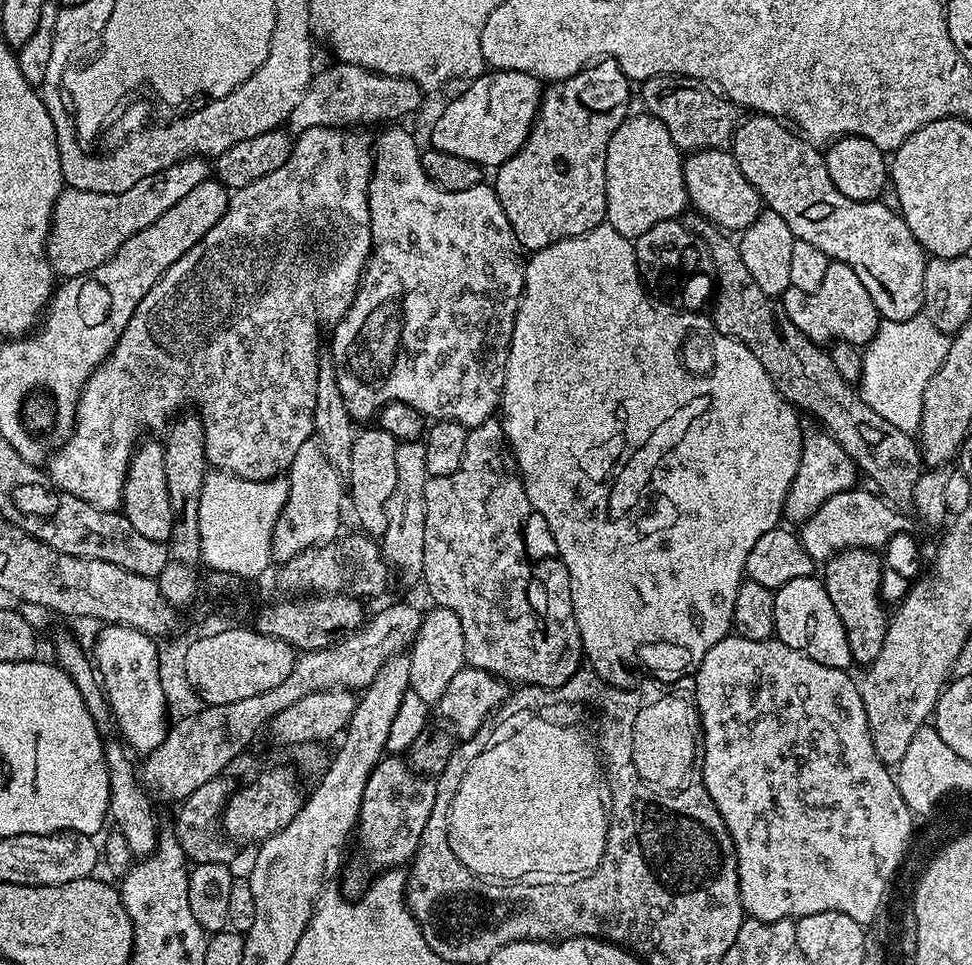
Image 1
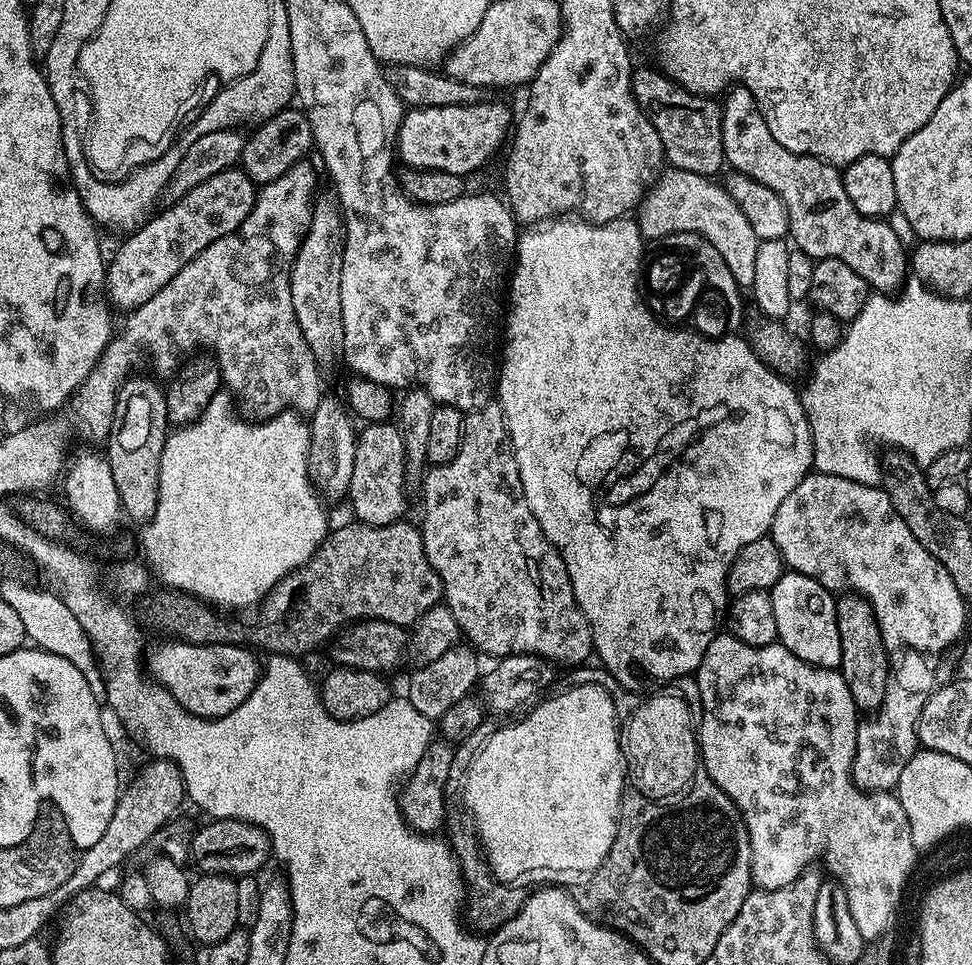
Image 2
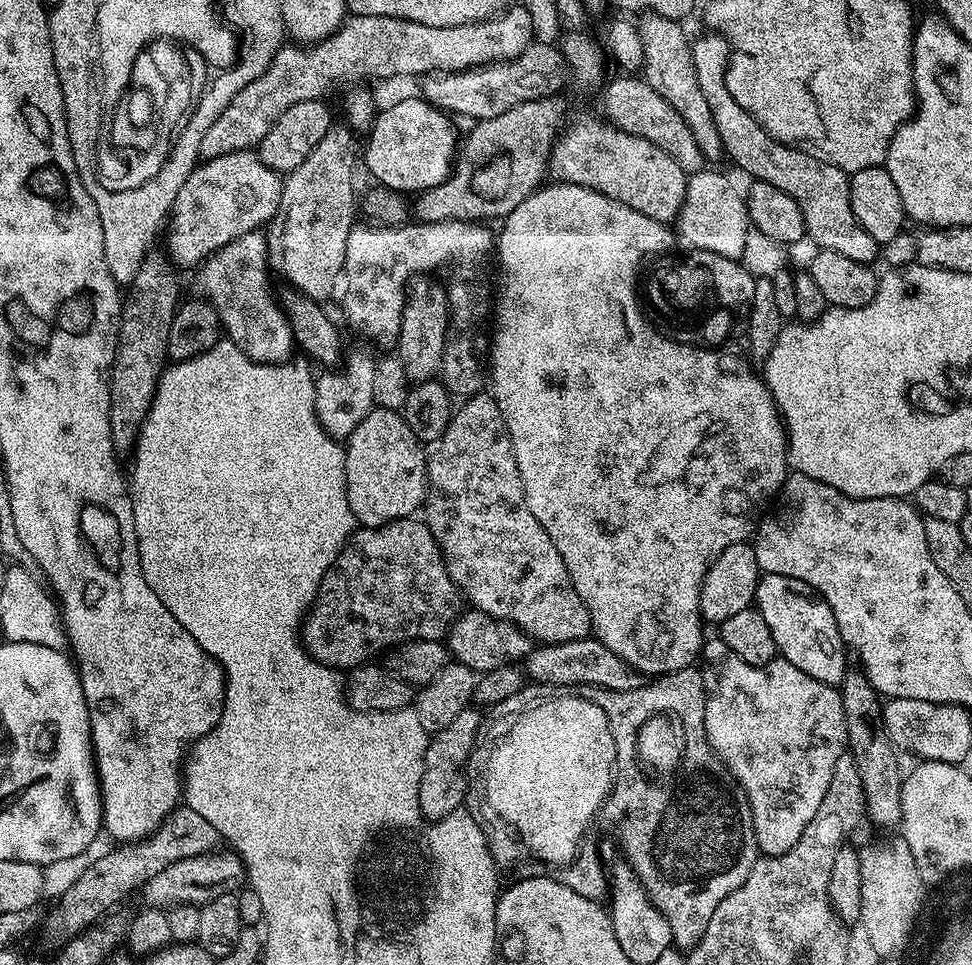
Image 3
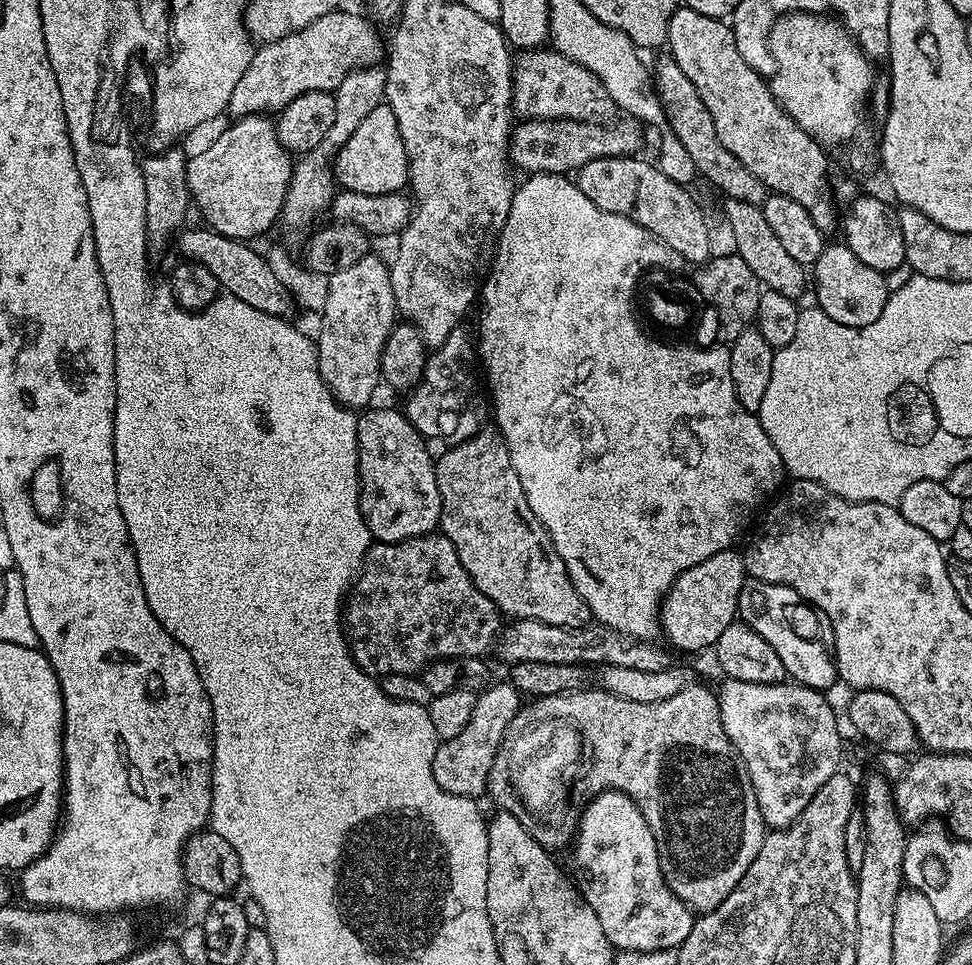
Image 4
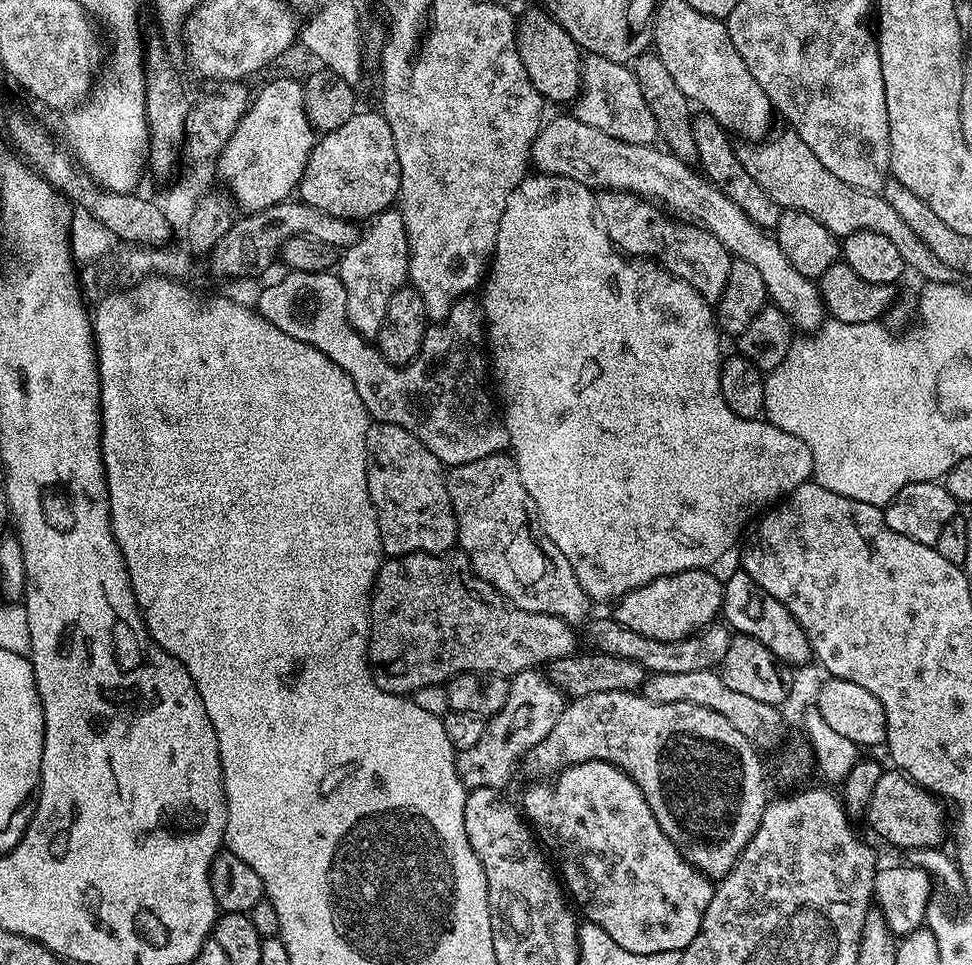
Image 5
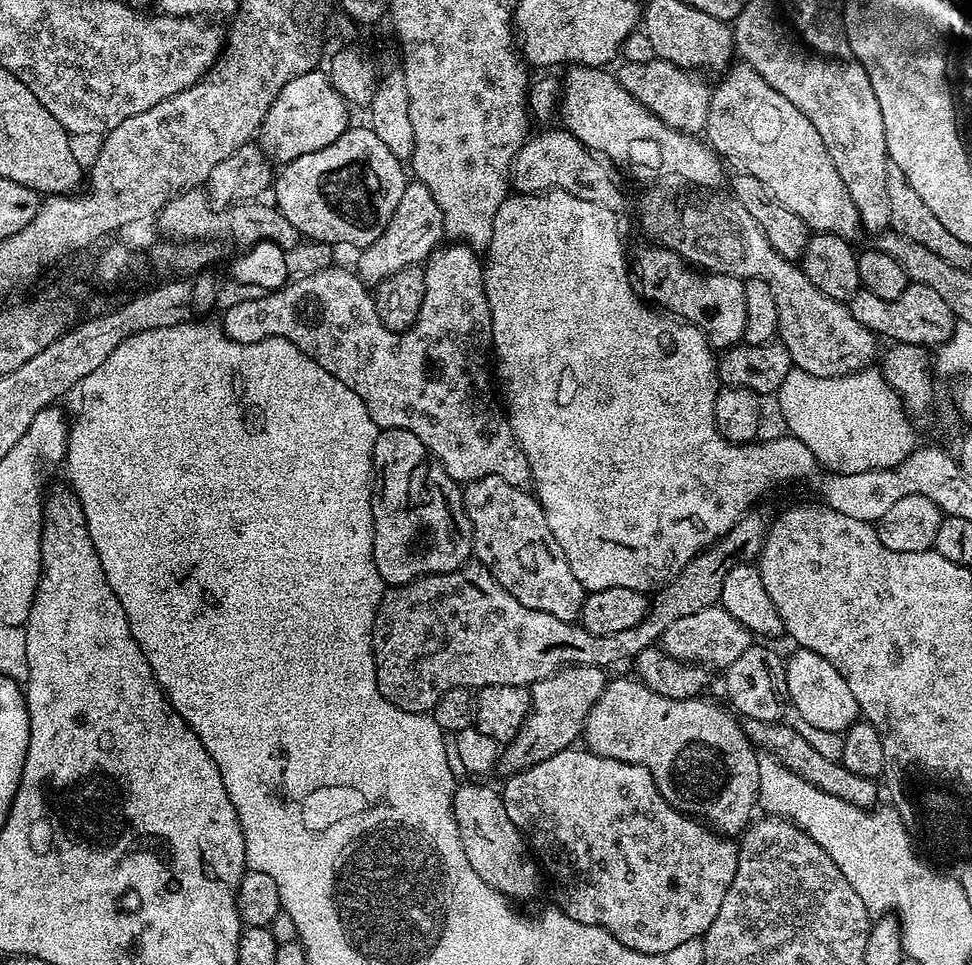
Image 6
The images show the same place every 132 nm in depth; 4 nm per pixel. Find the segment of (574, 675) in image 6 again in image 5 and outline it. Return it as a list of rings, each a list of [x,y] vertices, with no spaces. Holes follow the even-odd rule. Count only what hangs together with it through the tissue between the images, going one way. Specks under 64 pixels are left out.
[[[531,668],[522,670],[511,677],[510,694],[506,698],[506,706],[497,716],[485,723],[482,738],[474,742],[474,746],[463,749],[456,758],[456,772],[464,787],[507,789],[512,775],[518,772],[518,765],[523,761],[531,748],[536,748],[550,730],[554,730],[554,722],[564,713],[566,697],[543,671]]]

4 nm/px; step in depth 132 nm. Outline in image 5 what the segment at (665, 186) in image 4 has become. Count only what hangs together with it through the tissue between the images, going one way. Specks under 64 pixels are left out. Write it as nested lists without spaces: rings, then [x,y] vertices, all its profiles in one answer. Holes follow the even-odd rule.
[[[604,190],[596,196],[598,219],[617,249],[628,258],[647,258],[672,276],[686,281],[702,298],[709,302],[719,301],[726,282],[730,278],[733,255],[705,228],[685,224],[661,210],[655,203],[632,192]]]

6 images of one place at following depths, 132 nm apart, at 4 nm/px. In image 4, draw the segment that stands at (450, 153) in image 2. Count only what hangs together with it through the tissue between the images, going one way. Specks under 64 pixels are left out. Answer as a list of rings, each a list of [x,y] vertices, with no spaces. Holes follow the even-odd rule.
[[[387,102],[371,110],[334,157],[335,183],[343,191],[358,194],[399,192],[409,183],[408,155],[398,130],[398,122]]]

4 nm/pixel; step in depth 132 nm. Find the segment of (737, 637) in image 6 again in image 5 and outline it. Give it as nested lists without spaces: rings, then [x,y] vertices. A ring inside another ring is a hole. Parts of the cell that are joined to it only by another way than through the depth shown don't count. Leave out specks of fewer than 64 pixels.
[[[605,618],[605,620],[591,621],[592,640],[599,651],[606,654],[614,654],[618,658],[630,658],[632,662],[638,662],[649,673],[655,674],[686,674],[690,670],[715,669],[726,658],[726,650],[730,650],[730,642],[733,633],[727,623],[713,622],[705,628],[674,642],[662,642],[654,638],[646,638],[646,634],[634,634],[634,630],[626,630],[617,620]]]

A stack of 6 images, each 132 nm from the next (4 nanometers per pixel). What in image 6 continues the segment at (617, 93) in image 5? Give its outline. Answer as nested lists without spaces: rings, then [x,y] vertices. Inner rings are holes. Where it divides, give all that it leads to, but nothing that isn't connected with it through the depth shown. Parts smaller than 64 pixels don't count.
[[[659,58],[650,62],[630,64],[621,63],[620,72],[615,73],[616,81],[634,97],[639,104],[646,106],[666,126],[684,132],[687,136],[696,136],[704,132],[706,114],[710,110],[712,88],[704,80],[699,80],[695,71],[679,68]]]

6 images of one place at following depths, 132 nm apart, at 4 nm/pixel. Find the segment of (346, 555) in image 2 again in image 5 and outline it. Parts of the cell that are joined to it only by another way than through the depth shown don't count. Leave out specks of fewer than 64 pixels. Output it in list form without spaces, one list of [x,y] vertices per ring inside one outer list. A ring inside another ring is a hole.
[[[412,550],[412,552],[406,554],[404,552],[403,554],[385,559],[381,563],[376,575],[376,584],[372,588],[372,606],[370,609],[368,662],[372,670],[372,676],[376,680],[378,687],[387,692],[393,692],[396,696],[407,697],[409,694],[415,694],[418,690],[422,690],[422,686],[447,685],[449,680],[453,680],[453,678],[463,672],[493,672],[499,676],[511,678],[518,675],[522,670],[539,669],[541,666],[547,666],[552,661],[558,658],[566,658],[577,651],[576,632],[577,629],[573,625],[567,624],[562,618],[551,616],[550,614],[527,612],[511,604],[498,589],[487,584],[474,571],[472,563],[469,562],[463,552],[452,550],[447,554],[437,554],[435,552]]]

